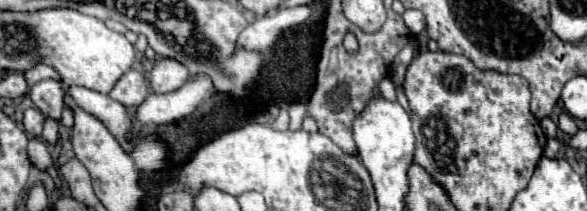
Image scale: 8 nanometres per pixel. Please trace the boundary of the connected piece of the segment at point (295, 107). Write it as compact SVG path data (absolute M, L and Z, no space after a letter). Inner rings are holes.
M290 102L288 112L290 112L290 130L298 130L306 116L306 106L302 102Z

